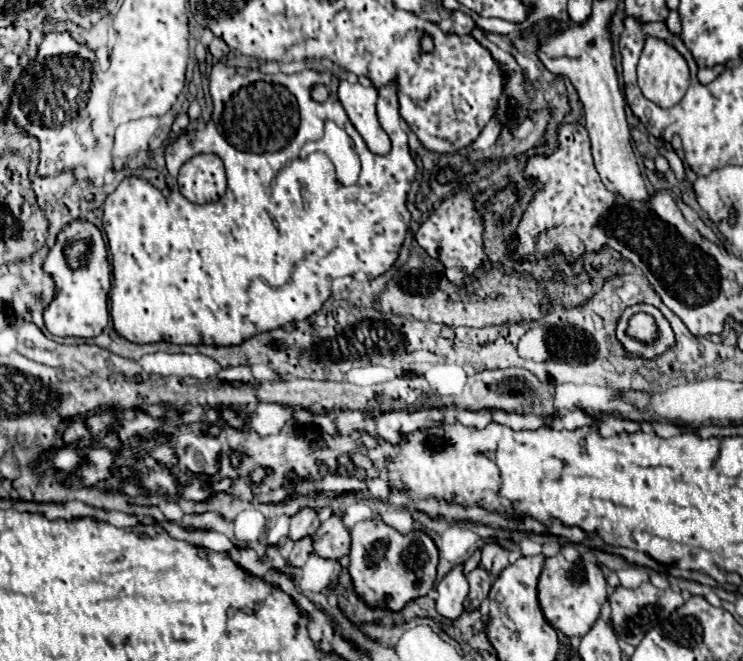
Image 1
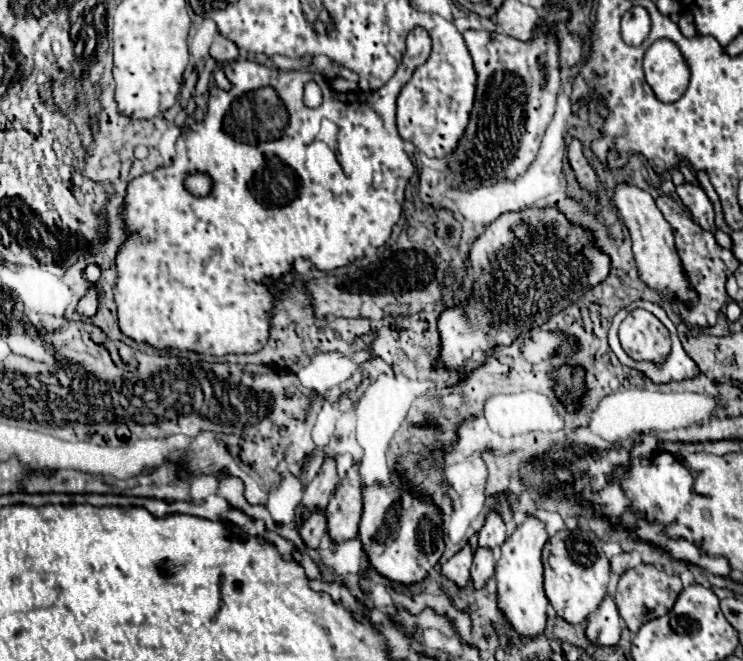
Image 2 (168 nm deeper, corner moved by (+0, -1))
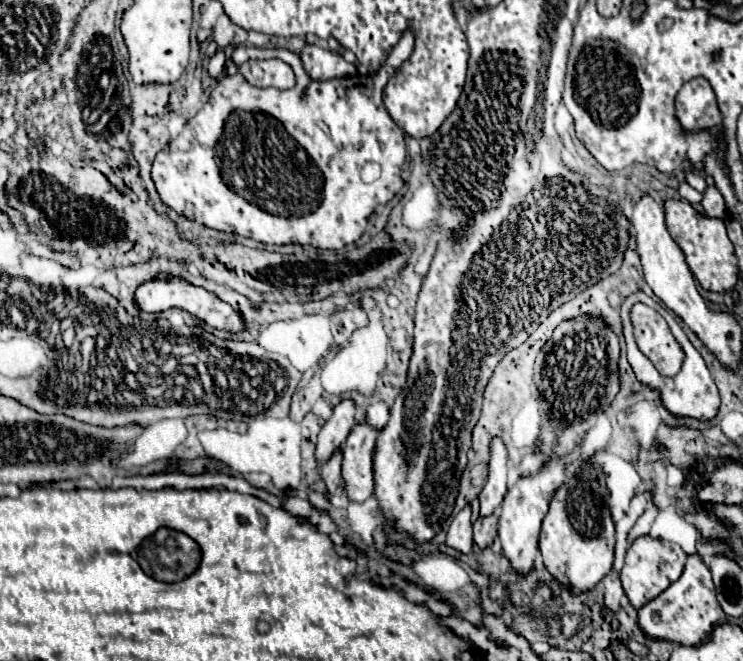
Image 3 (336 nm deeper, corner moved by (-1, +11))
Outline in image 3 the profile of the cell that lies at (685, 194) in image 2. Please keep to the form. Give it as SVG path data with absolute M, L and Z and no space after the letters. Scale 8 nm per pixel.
M709 186L709 188L703 192L703 202L701 202L701 206L705 208L707 216L711 216L711 218L725 218L725 216L727 216L723 196L721 196L721 192L719 192L715 186Z

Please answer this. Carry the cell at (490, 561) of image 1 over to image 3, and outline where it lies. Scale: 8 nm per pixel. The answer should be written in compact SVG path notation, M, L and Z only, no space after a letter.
M501 438L491 440L491 458L489 458L489 476L479 494L481 516L489 516L499 510L501 500L507 492L507 448Z

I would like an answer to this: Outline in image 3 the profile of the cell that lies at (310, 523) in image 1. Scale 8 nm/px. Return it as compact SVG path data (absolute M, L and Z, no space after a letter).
M341 400L333 408L329 420L323 424L323 428L319 432L319 442L317 442L317 450L315 450L315 456L319 462L329 460L329 456L349 436L353 424L355 424L355 402L353 400Z

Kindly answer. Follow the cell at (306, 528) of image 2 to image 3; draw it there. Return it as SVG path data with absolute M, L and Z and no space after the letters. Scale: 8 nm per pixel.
M341 448L333 452L333 456L321 466L321 478L327 486L327 496L331 498L341 482Z

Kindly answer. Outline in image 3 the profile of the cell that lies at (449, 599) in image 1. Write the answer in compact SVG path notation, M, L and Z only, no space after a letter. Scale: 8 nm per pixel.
M467 504L451 522L447 532L447 546L469 554L473 546L473 532L471 532L471 506Z

